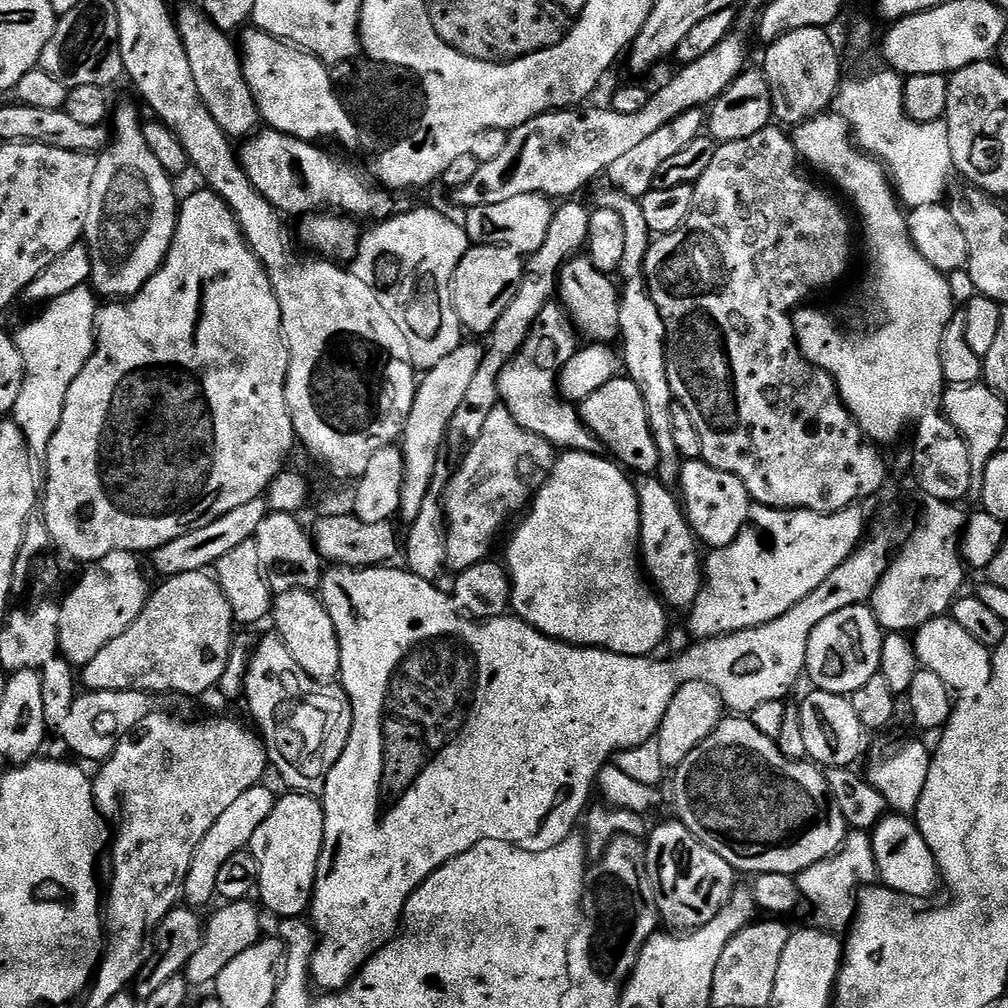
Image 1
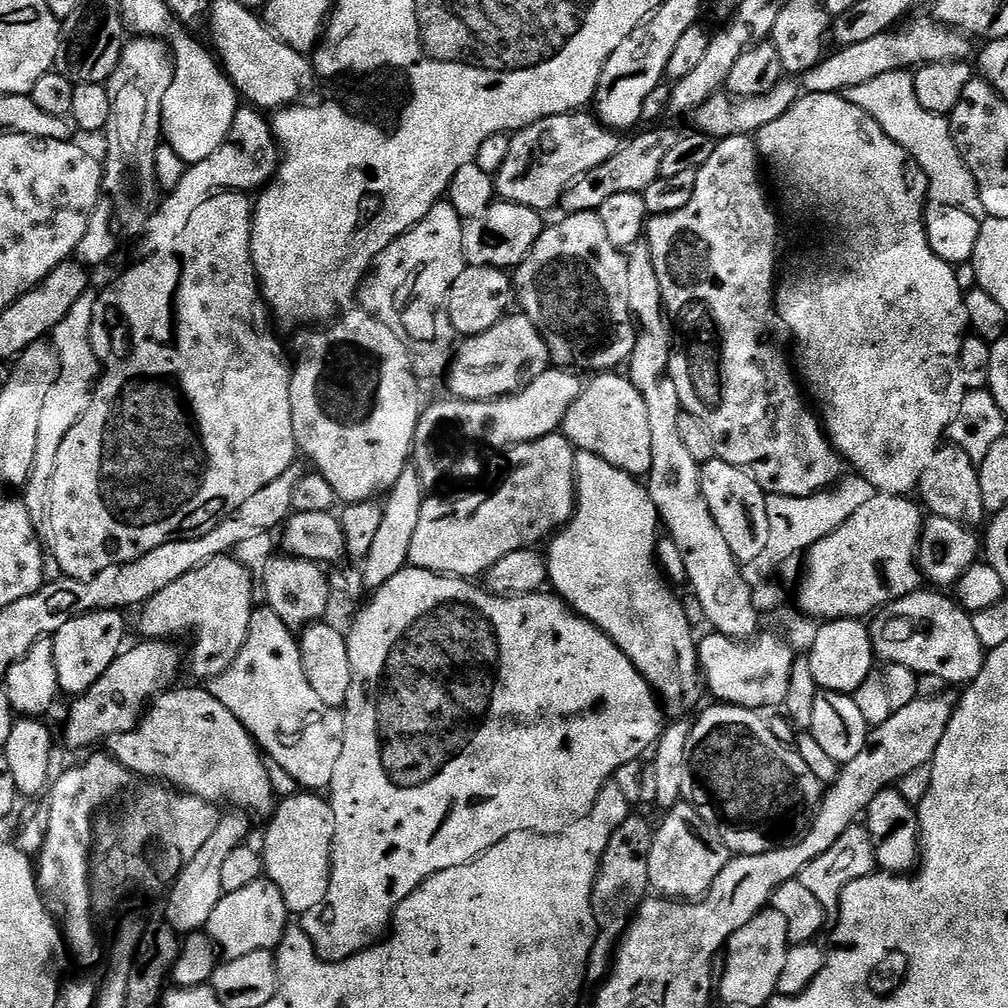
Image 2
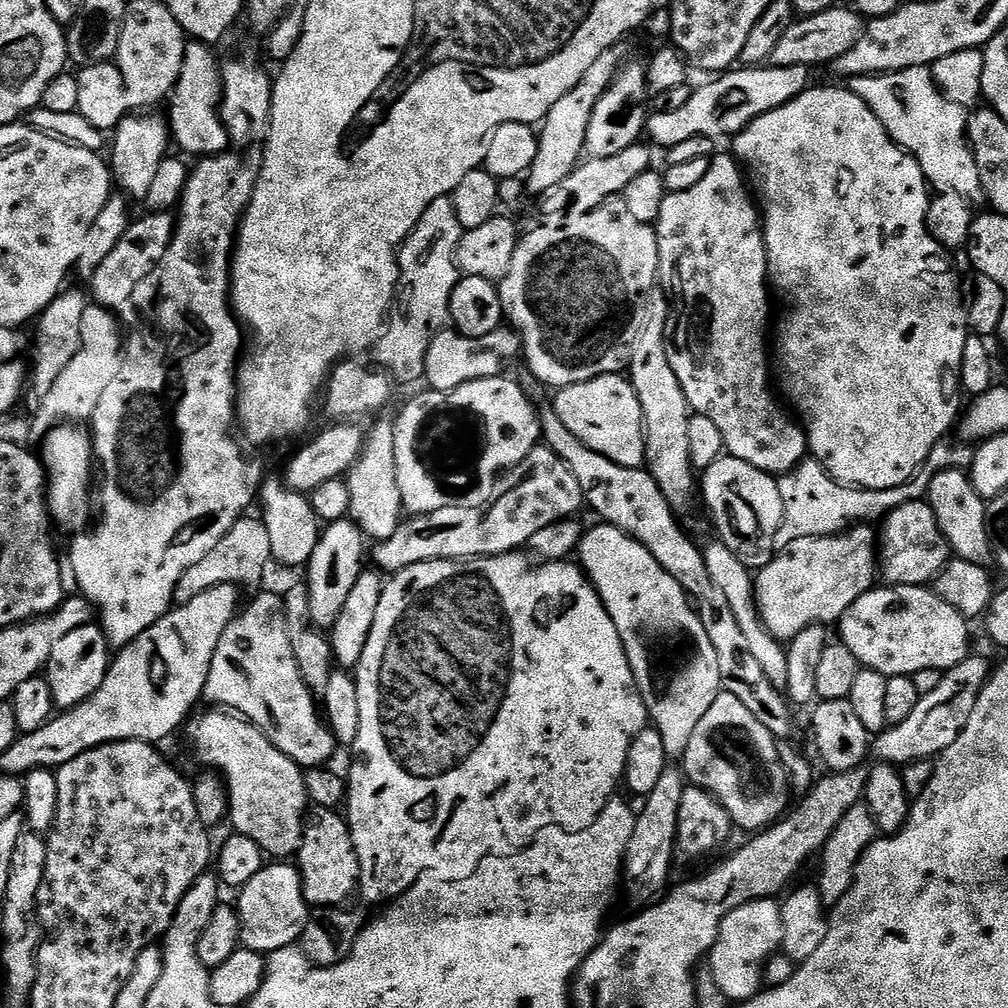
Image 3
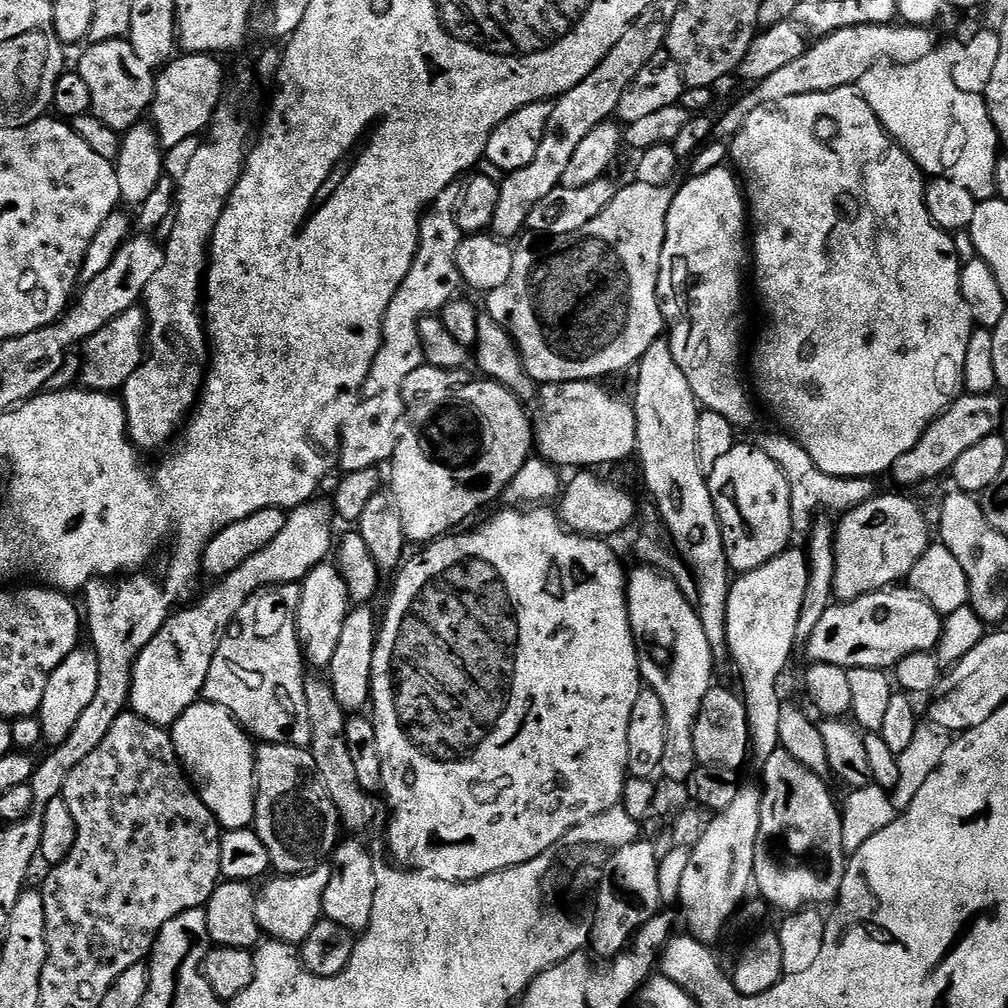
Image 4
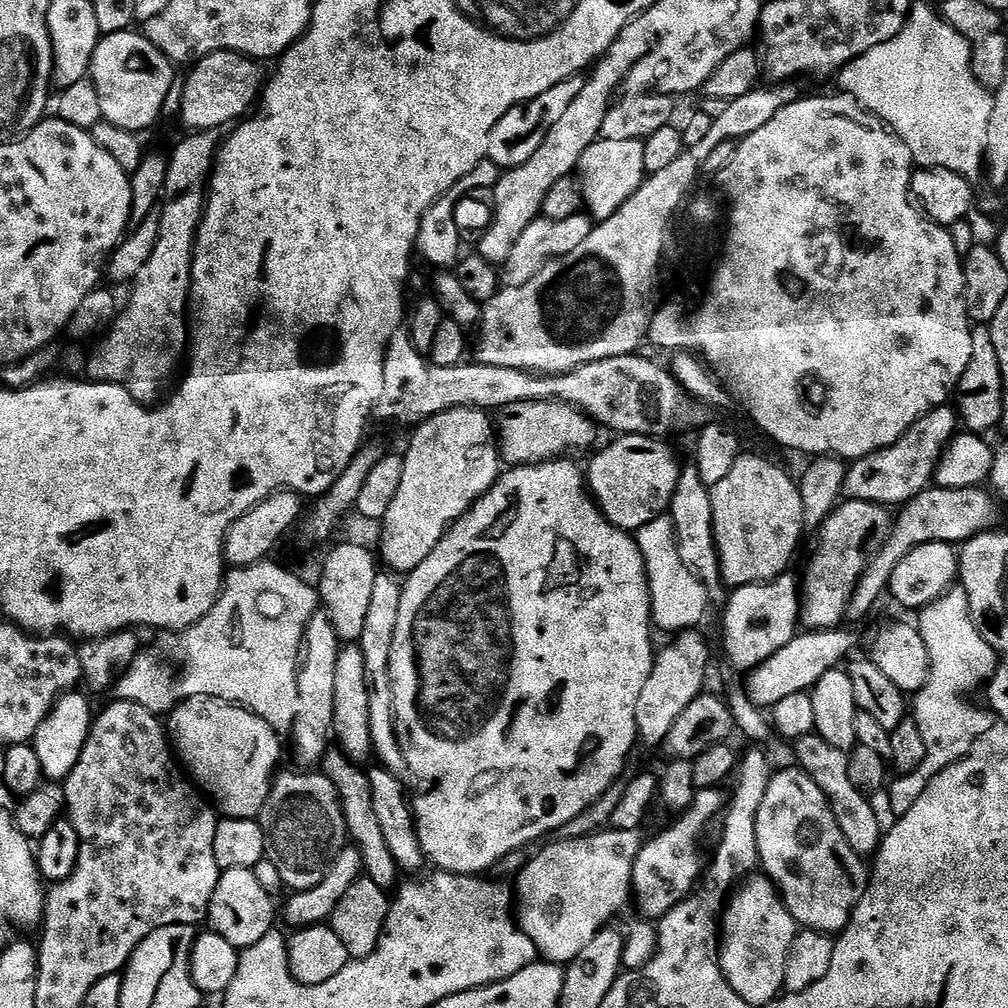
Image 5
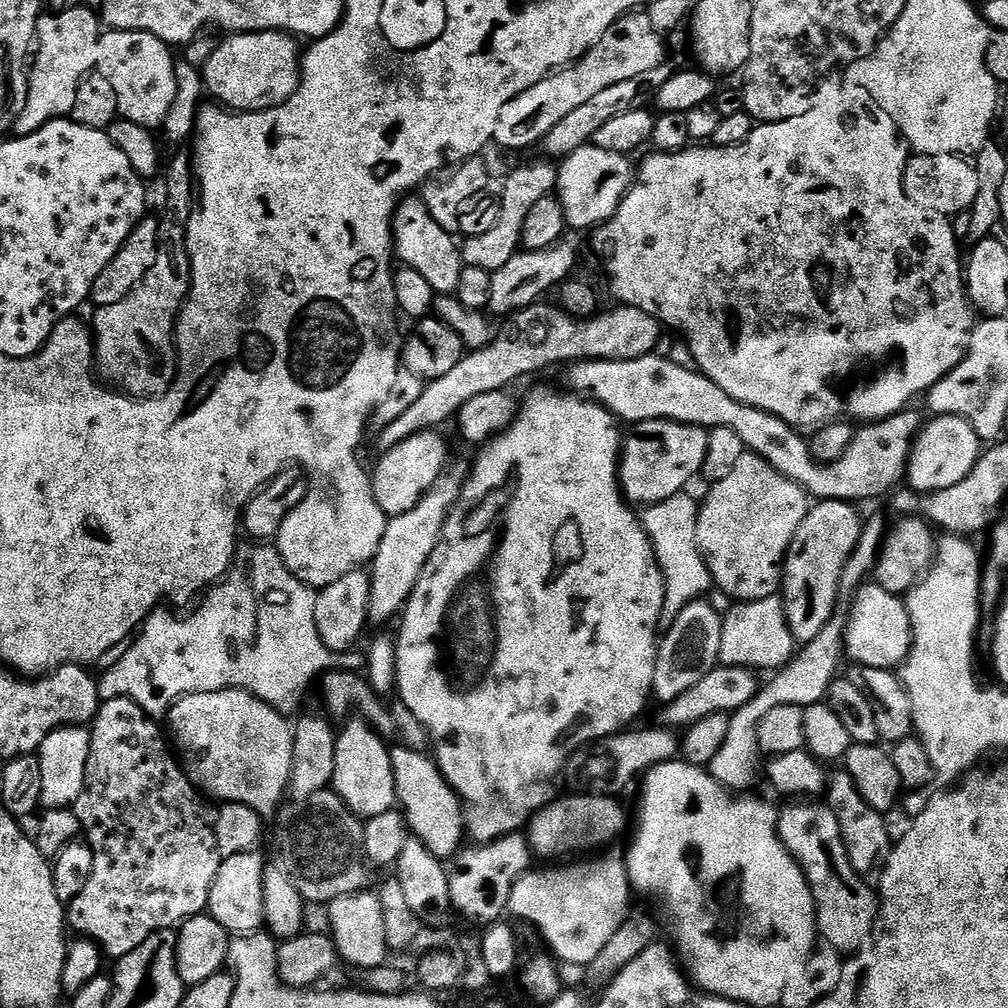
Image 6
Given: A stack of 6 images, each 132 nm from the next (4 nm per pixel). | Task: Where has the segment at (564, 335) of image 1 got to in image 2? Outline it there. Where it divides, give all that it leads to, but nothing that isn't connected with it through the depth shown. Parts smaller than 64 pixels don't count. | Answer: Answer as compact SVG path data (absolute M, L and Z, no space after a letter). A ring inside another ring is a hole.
M505 314L490 330L477 336L465 336L455 345L452 363L446 369L448 388L457 400L497 400L500 396L509 396L518 388L524 387L534 378L538 378L550 367L548 347L542 334L530 322L530 318L523 314Z

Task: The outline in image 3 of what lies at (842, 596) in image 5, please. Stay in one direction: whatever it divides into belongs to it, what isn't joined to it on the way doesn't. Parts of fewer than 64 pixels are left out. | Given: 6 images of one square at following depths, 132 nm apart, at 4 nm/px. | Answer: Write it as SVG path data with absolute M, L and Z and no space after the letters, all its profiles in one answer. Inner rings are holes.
M923 499L906 502L883 517L878 528L878 576L885 585L931 585L949 559L950 549L938 526L938 518Z

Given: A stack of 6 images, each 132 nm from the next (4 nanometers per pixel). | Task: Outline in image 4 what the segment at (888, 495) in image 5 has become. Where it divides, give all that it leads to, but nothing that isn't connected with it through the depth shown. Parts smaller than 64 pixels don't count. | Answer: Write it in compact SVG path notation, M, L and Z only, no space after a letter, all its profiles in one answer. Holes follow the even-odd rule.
M960 394L951 406L926 430L924 437L902 458L894 462L890 473L900 484L920 484L923 480L936 480L940 475L951 473L954 462L970 446L982 442L982 438L997 435L1001 420L1005 419L1004 404L999 395Z

